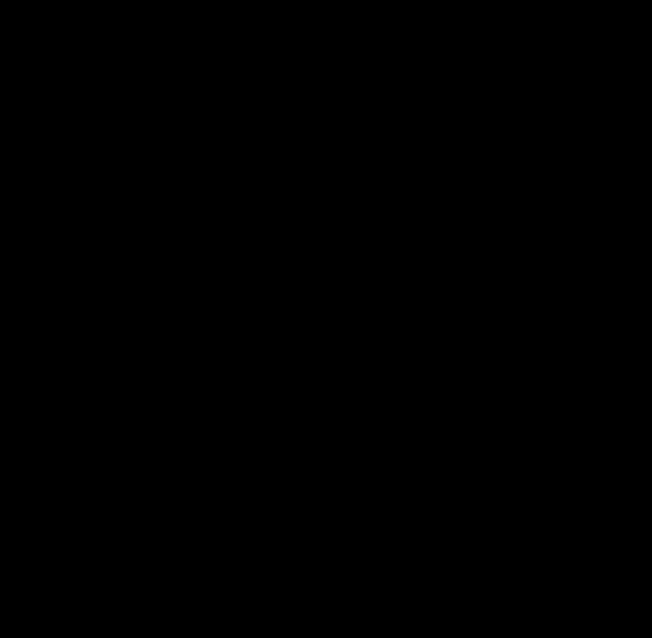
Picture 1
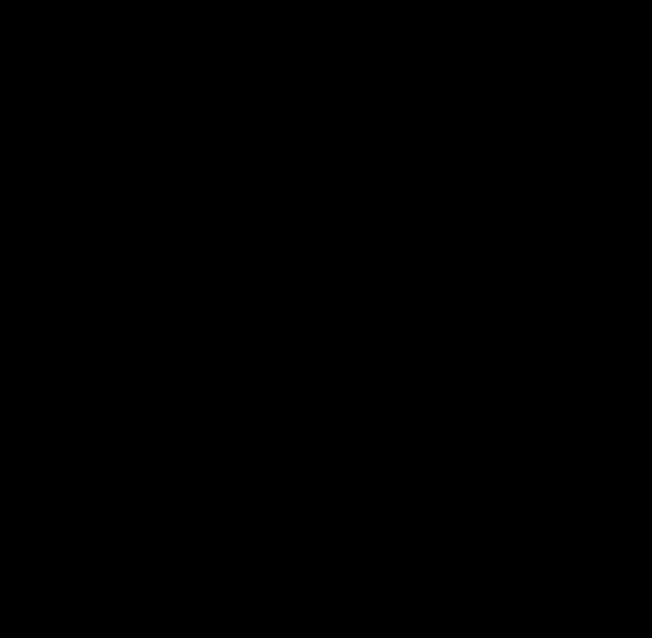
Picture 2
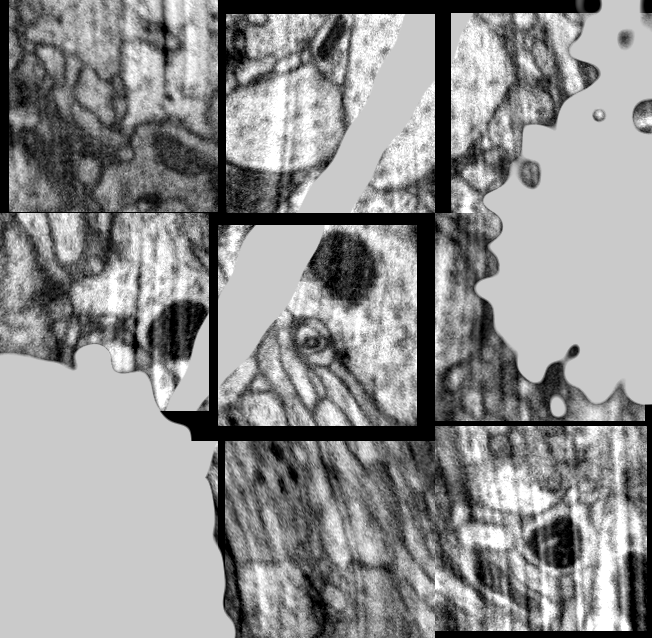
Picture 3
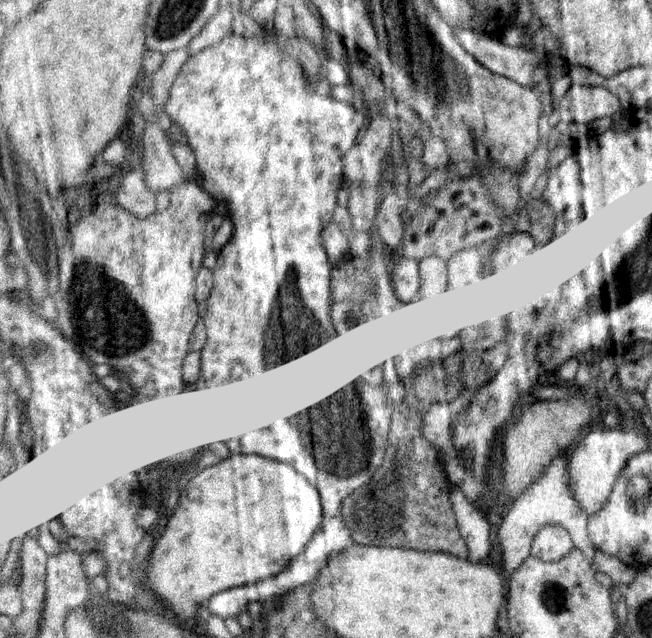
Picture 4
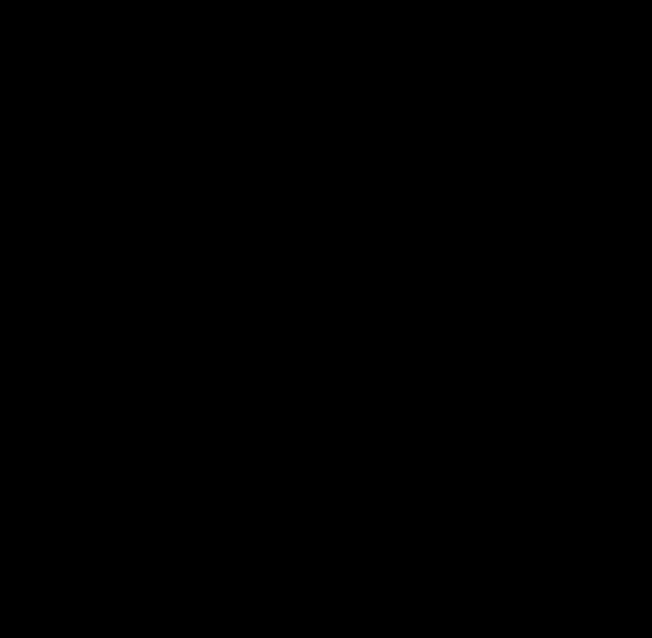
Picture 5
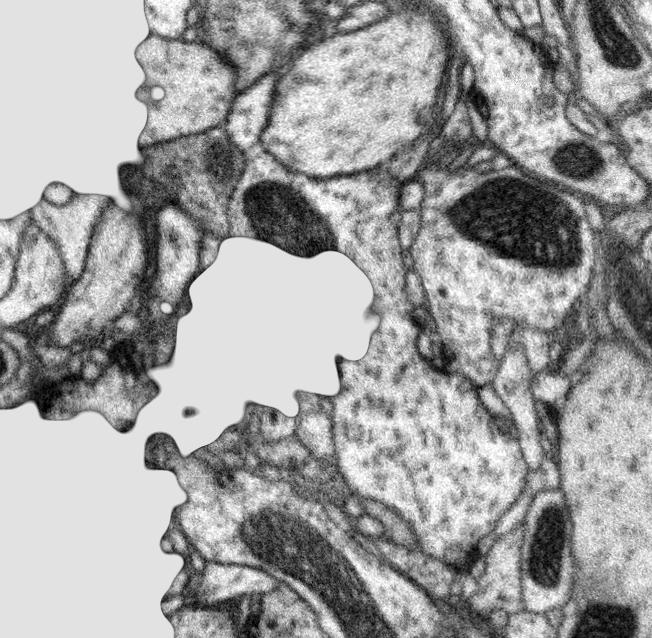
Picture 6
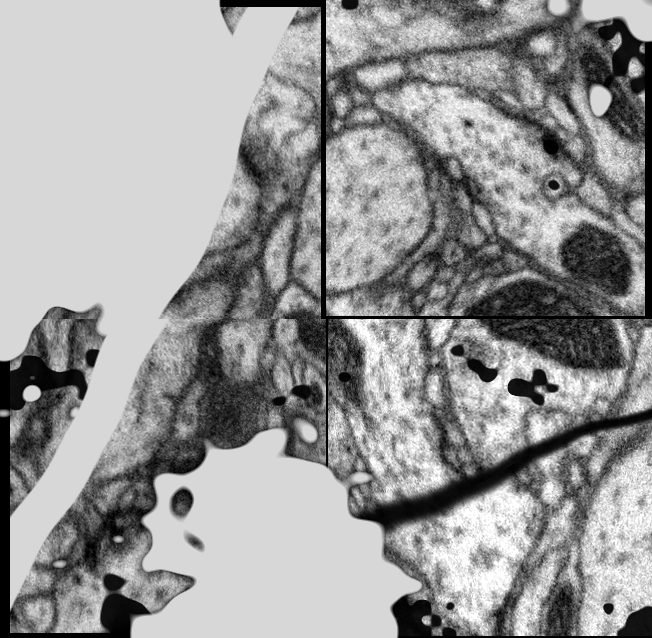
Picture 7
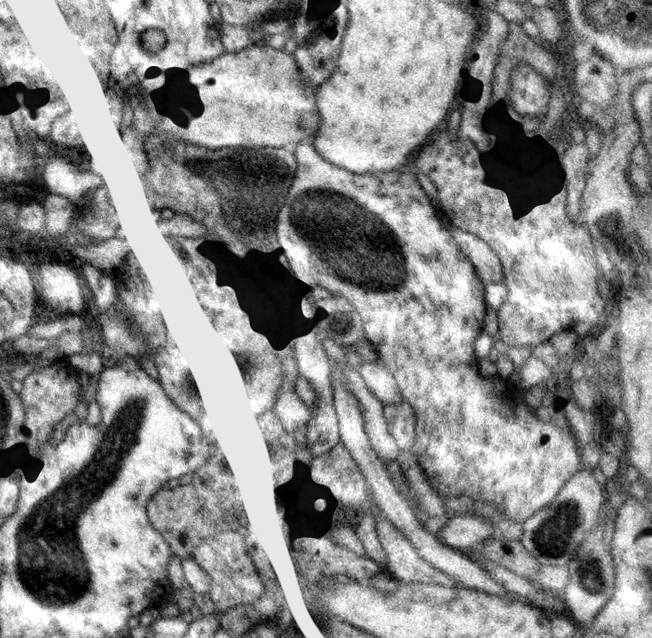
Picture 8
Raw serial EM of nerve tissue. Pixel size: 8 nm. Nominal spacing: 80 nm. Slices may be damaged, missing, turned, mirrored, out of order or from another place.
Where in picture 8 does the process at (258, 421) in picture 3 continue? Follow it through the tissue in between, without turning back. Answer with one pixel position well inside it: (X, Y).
(293, 412)

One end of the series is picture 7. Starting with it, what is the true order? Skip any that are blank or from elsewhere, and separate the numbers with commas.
7, 6, 4, 8, 3

